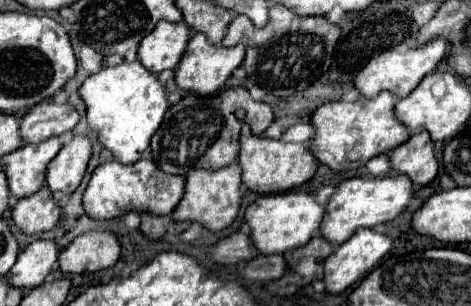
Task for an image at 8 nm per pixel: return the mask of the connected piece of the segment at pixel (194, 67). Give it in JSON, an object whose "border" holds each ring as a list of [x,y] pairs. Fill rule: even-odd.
{"border":[[[197,31],[191,35],[191,41],[187,45],[187,51],[175,71],[175,81],[181,89],[199,93],[199,95],[211,95],[223,87],[223,83],[229,79],[233,69],[237,69],[245,59],[245,41],[233,45],[233,47],[223,47],[223,45],[213,45],[205,37],[205,33]]]}

